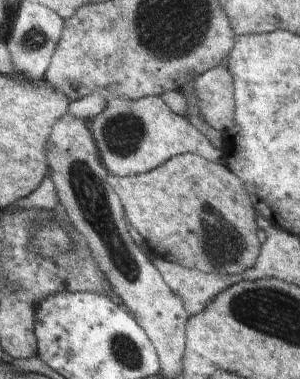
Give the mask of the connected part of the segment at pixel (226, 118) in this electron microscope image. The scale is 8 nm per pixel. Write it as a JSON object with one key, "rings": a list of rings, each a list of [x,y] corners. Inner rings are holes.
{"rings":[[[221,65],[194,78],[194,97],[201,118],[224,133],[235,124],[235,87],[230,70]]]}

